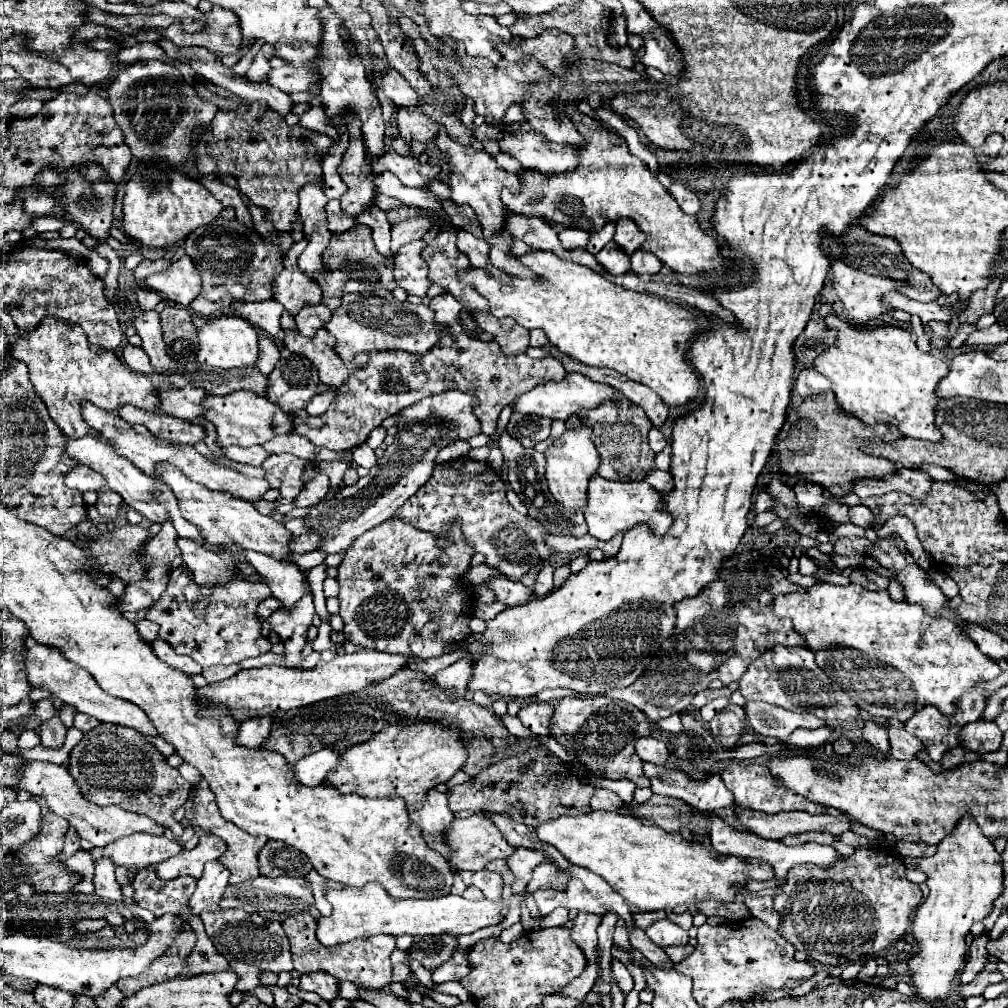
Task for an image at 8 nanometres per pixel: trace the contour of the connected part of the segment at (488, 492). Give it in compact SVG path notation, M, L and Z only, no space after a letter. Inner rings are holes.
M456 458L438 464L428 484L424 484L424 488L420 488L412 498L408 498L396 516L420 530L436 532L436 536L444 536L448 528L446 524L450 524L454 518L460 518L462 528L466 530L464 536L468 544L472 544L476 552L482 552L486 556L488 566L500 570L514 580L526 574L532 564L548 560L554 554L544 544L544 536L548 532L542 528L542 524L530 516L516 512L508 504L502 478L494 470L490 470L486 462L474 462L470 458ZM474 528L476 532L470 532ZM506 528L508 536L500 538L498 534Z

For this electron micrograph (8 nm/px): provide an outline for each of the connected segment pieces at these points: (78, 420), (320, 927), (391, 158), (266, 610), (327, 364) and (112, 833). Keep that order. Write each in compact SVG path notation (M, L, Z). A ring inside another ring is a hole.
M44 318L40 322L40 326L36 326L34 330L20 330L18 338L14 340L12 344L12 356L16 360L22 360L26 362L28 370L30 370L30 382L34 384L36 388L36 394L42 398L42 402L46 404L48 412L50 412L50 418L56 422L56 426L68 436L68 438L80 438L84 434L94 434L98 436L96 432L92 432L92 428L82 420L82 414L80 414L80 402L82 400L88 400L92 402L94 406L102 408L102 410L108 410L108 412L114 412L118 410L120 406L124 404L132 404L136 408L142 408L142 410L150 410L150 412L158 412L158 400L156 400L156 394L154 394L154 384L144 376L144 374L136 374L132 372L128 366L124 366L124 362L116 356L116 352L110 352L110 350L102 350L94 344L88 342L84 330L78 326L78 324L70 324L62 318Z
M364 884L362 888L342 888L342 890L326 890L326 900L332 904L332 914L328 918L318 918L316 922L316 938L322 946L334 946L342 942L350 942L356 938L370 938L376 934L390 936L436 936L436 934L452 934L464 936L472 934L480 928L498 926L502 922L502 906L498 900L466 900L462 896L448 894L438 900L392 900L380 884Z
M392 148L378 158L378 164L380 164L380 168L394 172L404 186L420 188L424 184L430 184L430 180L436 176L434 166L420 164L418 158L414 158L414 156L400 156Z
M270 596L270 598L266 598L266 600L262 600L262 604L260 604L260 618L264 620L264 618L268 618L274 610L278 610L282 606L282 602L278 600L278 598L274 598L274 596Z
M320 328L312 338L304 338L296 330L284 332L284 346L296 354L306 356L320 374L320 380L332 388L338 388L348 374L352 374L356 368L366 364L366 354L358 354L352 362L344 362L334 352L334 338Z
M20 760L16 770L18 770L18 774L16 774L18 790L26 790L30 794L44 796L50 810L56 816L68 818L68 822L76 830L76 834L80 834L80 838L88 840L92 846L104 846L106 842L114 842L116 838L120 838L124 834L134 834L134 832L148 832L154 836L162 834L162 826L156 824L154 820L148 820L142 814L122 810L120 806L102 808L96 804L88 804L88 800L84 800L84 796L80 794L80 788L76 786L76 782L72 780L72 776L68 774L68 770L64 766L50 764L50 762L36 762L36 760Z

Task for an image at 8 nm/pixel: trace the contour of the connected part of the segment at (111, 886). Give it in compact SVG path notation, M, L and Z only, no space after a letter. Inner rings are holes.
M108 858L96 860L92 882L94 882L94 888L96 888L98 896L108 898L108 900L122 900L124 898L122 890L120 890L120 884L114 878L114 864L112 864L112 860L108 860Z

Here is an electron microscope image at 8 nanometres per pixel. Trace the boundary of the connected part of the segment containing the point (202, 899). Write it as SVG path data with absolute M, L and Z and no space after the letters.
M212 860L206 862L204 866L204 874L198 880L196 892L192 894L190 900L190 914L192 916L200 916L202 910L218 910L218 900L224 894L224 888L230 880L230 870L220 864L220 860Z

